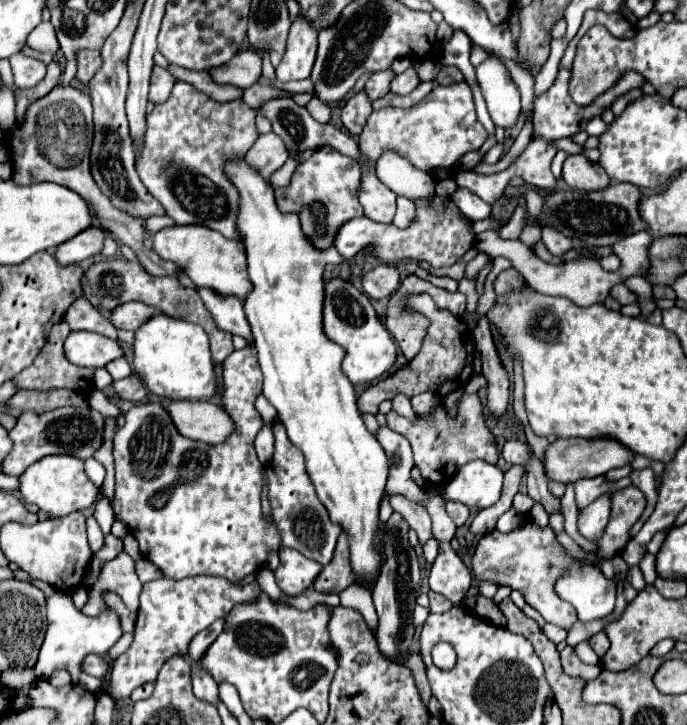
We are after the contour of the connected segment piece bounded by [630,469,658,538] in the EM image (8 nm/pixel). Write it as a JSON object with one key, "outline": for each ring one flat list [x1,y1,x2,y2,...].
{"outline":[[652,469,632,471,632,473,630,473,630,479,632,479,632,485,638,487,638,489,646,495,646,501,648,501,641,518,630,530,630,537,632,538,640,531,644,521,650,517,650,513,654,511,654,505,656,505,656,499,658,499,658,489,656,489,656,479,654,479,654,471,652,471]]}

